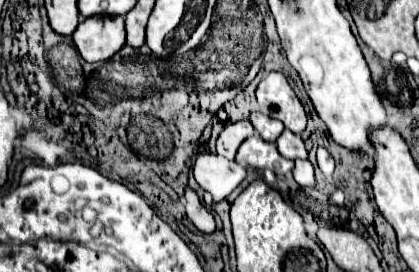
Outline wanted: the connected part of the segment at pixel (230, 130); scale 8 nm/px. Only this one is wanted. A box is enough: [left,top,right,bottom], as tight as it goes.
[216,119,254,159]

